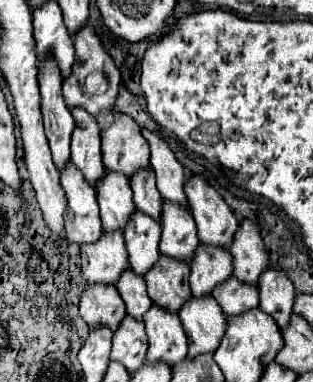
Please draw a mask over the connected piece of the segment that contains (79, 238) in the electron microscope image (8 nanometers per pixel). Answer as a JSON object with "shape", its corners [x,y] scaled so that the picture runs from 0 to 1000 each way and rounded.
{"shape":[[[224,429],[192,450],[192,482],[217,513],[217,576],[211,623],[224,639],[294,639],[326,618],[319,545],[307,524],[307,497],[275,482],[268,461]]]}

